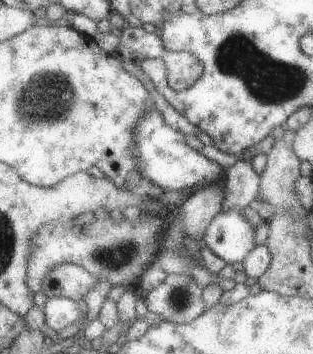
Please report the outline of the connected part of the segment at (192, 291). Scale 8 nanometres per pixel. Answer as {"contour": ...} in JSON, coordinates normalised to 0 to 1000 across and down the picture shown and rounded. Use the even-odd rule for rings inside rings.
{"contour":[[[607,774],[534,777],[534,788],[463,842],[476,879],[553,912],[604,912],[658,873],[645,853],[649,816],[633,814]]]}

